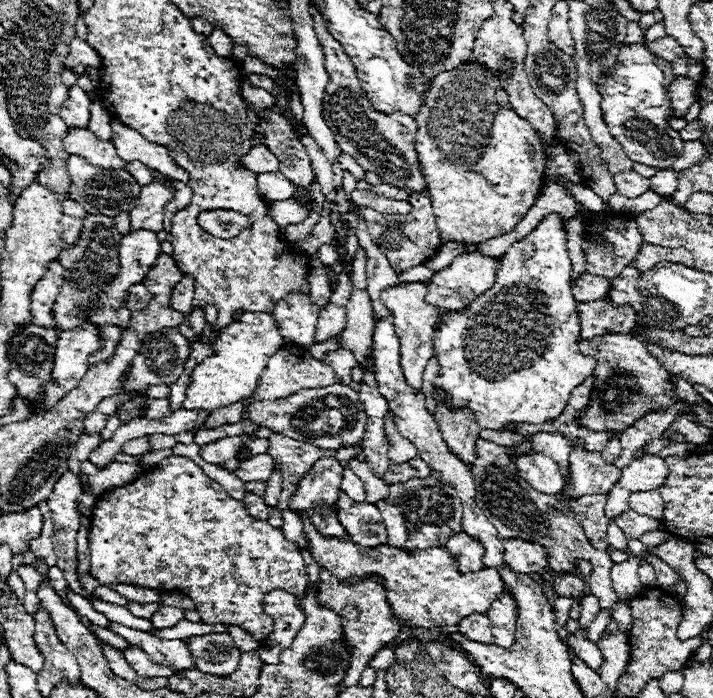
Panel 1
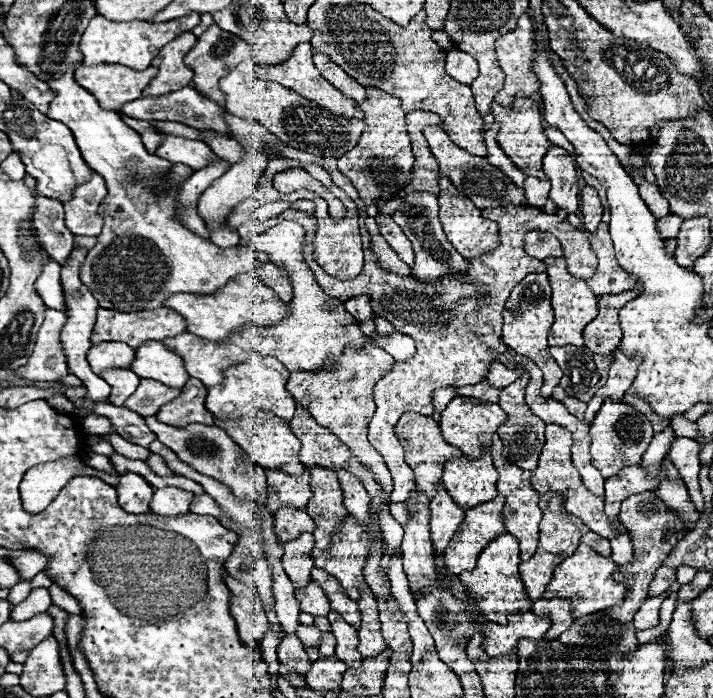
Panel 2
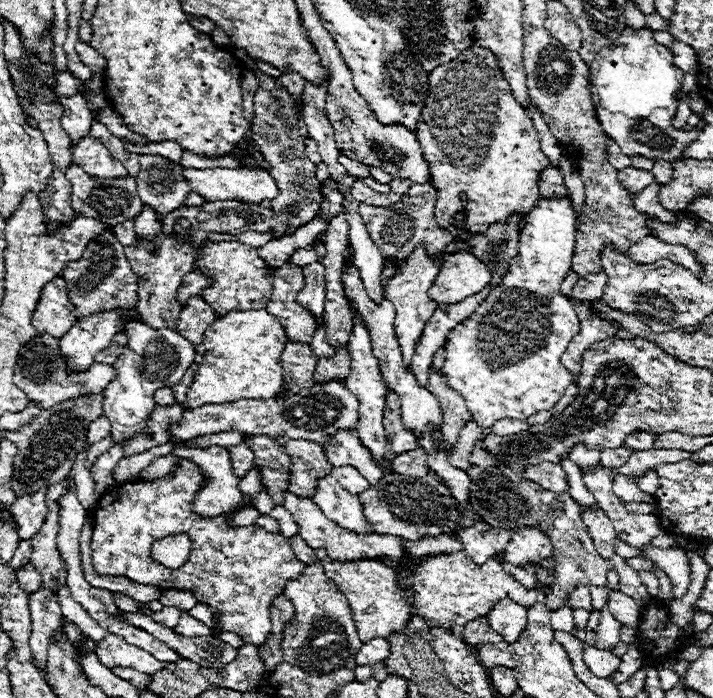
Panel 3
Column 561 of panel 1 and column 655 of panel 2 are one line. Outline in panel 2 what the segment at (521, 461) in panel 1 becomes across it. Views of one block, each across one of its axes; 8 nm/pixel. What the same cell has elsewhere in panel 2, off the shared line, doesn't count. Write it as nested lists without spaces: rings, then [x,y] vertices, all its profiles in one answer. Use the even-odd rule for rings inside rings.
[[[626,466],[616,476],[606,478],[606,484],[604,484],[606,508],[604,510],[606,510],[608,518],[618,516],[622,500],[626,500],[632,494],[654,492],[666,476],[668,476],[668,472],[662,466],[656,470],[656,474],[648,474],[648,470],[644,466]]]

